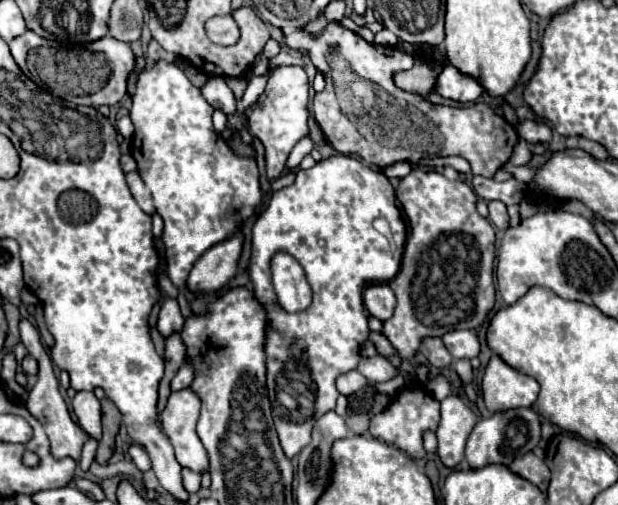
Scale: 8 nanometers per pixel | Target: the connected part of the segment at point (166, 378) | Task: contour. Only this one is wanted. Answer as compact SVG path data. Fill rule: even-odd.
M171 334L165 342L165 374L159 382L159 402L157 402L157 412L159 414L163 412L165 402L171 394L169 382L177 374L177 370L183 366L183 360L185 360L185 346L183 346L179 334Z

